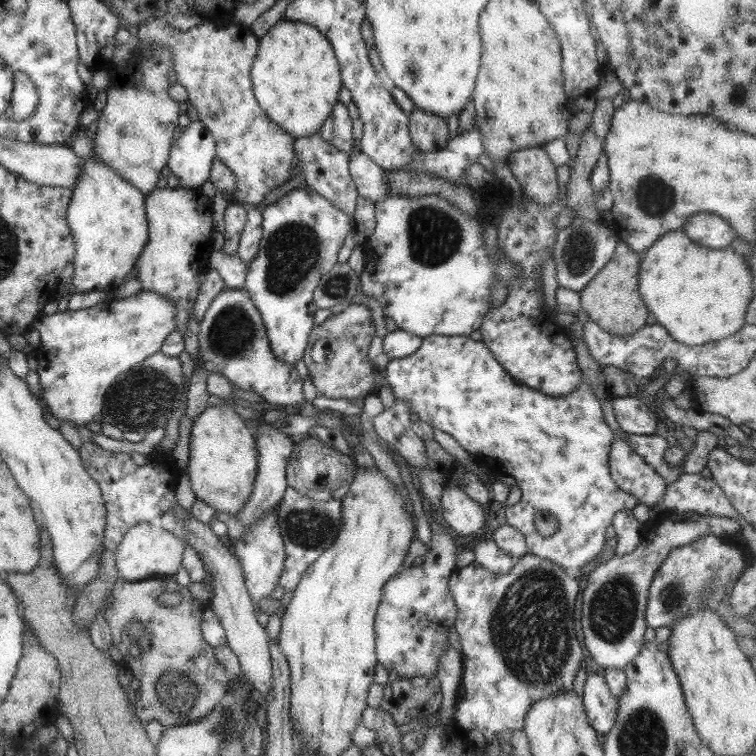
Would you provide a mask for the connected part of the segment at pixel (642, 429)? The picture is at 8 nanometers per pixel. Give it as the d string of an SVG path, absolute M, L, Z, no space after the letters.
M633 396L615 397L610 400L613 416L626 434L650 435L655 430L655 416L647 404Z

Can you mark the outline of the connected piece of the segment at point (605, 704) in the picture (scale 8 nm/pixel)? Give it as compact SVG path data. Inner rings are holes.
M589 673L580 696L589 726L599 734L607 734L614 725L618 702L609 692L605 680Z

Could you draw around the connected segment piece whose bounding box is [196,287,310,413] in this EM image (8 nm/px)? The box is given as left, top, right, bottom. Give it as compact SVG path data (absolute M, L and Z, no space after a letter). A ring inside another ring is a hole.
M224 288L216 294L198 323L198 352L202 354L208 373L222 374L241 390L253 390L269 404L283 406L290 411L309 412L301 393L301 379L291 364L279 362L270 350L260 314L244 288Z

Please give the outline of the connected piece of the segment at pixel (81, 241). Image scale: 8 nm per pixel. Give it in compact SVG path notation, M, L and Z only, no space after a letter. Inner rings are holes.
M93 150L91 158L80 158L78 175L71 188L71 202L65 211L65 222L74 242L71 284L74 292L109 291L117 289L125 275L133 268L135 259L147 242L145 196L109 168Z

